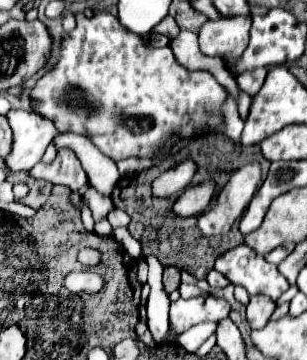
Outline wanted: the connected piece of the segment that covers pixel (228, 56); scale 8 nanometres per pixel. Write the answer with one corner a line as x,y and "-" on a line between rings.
249,16
207,20
199,30
199,48
205,56
219,56
225,68
236,76
236,61
249,42

